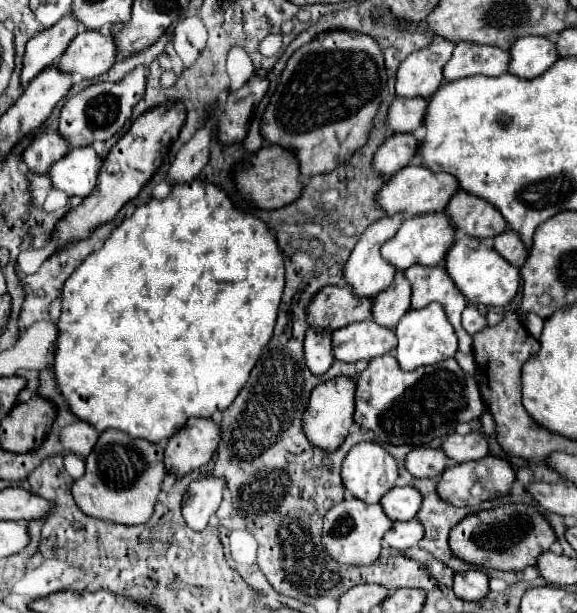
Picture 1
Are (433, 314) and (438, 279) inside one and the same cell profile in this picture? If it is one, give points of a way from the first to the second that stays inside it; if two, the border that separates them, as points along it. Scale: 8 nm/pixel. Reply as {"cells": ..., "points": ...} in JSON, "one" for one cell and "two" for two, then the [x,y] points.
{"cells":"two","points":[[411,309],[425,308],[430,303],[440,302],[444,306],[447,318],[458,336],[458,351]]}

